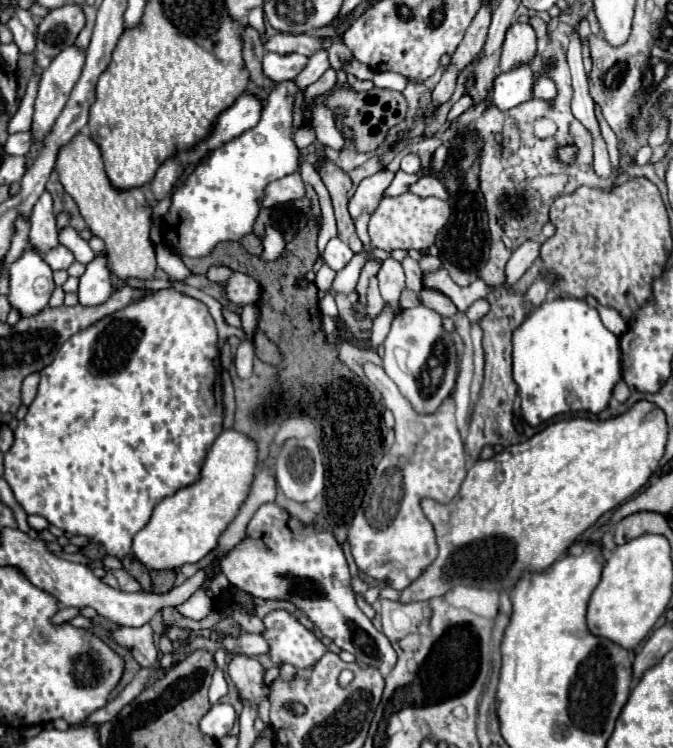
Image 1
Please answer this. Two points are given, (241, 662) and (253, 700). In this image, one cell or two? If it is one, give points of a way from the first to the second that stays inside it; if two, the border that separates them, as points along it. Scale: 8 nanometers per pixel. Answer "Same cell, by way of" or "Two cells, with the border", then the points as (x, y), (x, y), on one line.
Same cell, by way of (250, 696)

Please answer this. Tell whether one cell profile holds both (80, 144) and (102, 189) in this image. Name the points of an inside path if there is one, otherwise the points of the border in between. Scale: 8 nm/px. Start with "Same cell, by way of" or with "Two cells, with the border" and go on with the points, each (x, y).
Same cell, by way of (84, 170)

